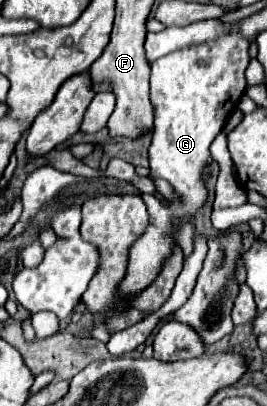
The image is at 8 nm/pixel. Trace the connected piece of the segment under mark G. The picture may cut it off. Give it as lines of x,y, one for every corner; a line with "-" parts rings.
225,33
225,37
217,37
217,41
209,41
209,45
193,45
153,61
151,101
157,115
149,147
149,171
151,175
169,181
177,199
165,199
157,213
153,213
153,195
145,195
149,225
145,233
129,247
127,273
113,305
103,311
105,317
127,311
135,293
141,293
157,279
167,257
173,255
173,249
179,245
175,237
175,229
179,225
177,221
195,217
195,213
205,205
207,187
203,175
213,161
209,147
245,93
245,69
249,61
249,41
245,41
245,37
237,37
237,33

